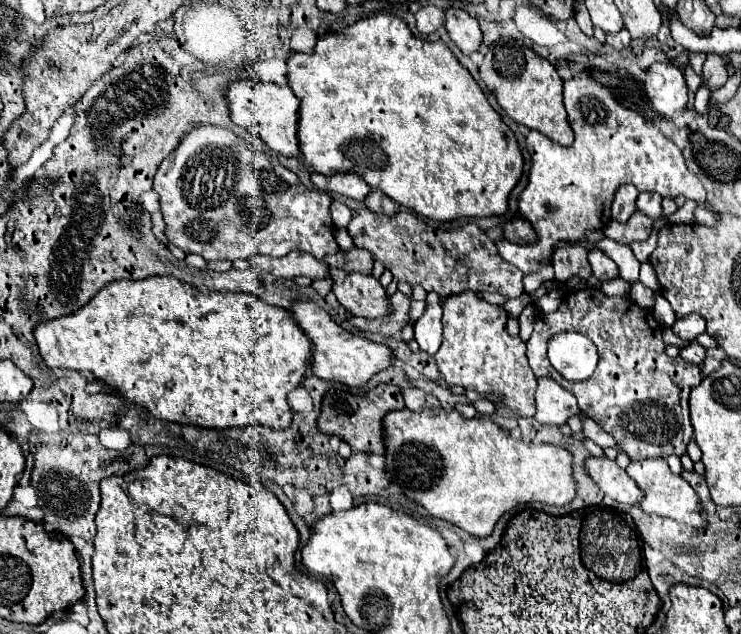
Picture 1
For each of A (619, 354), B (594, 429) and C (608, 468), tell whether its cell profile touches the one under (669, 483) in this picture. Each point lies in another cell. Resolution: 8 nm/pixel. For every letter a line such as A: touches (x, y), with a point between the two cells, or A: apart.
A: touches (647, 459)
B: apart
C: touches (636, 485)

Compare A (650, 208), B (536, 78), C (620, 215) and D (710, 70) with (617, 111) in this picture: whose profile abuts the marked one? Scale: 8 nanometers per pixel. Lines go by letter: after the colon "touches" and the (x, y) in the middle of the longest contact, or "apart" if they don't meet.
A: touches (652, 192)
B: touches (566, 119)
C: touches (616, 190)
D: apart

